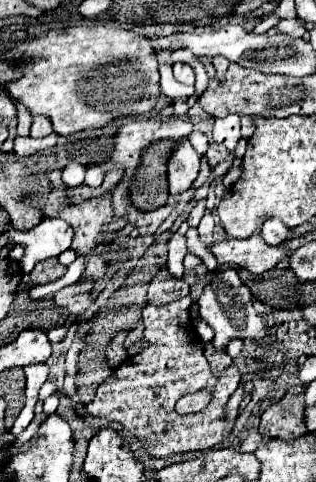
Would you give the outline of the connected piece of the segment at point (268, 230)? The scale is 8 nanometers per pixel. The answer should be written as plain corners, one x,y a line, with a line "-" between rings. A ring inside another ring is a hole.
271,218
261,226
261,236
267,244
275,246
289,240
289,228
279,218

